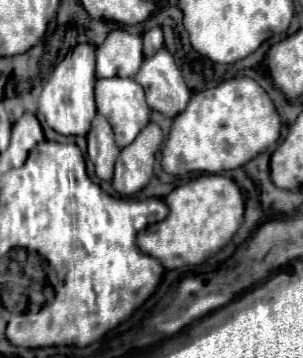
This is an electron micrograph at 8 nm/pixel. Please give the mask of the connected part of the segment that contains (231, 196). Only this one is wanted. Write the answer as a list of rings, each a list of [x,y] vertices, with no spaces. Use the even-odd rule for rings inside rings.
[[[202,175],[192,179],[186,185],[176,187],[166,199],[166,205],[170,209],[168,217],[156,225],[150,225],[148,229],[138,233],[138,247],[142,253],[158,259],[162,263],[164,269],[178,269],[182,265],[198,265],[204,259],[208,259],[210,255],[214,255],[216,251],[220,251],[236,233],[236,229],[242,223],[242,215],[244,215],[244,199],[242,193],[238,189],[238,185],[224,175]]]

